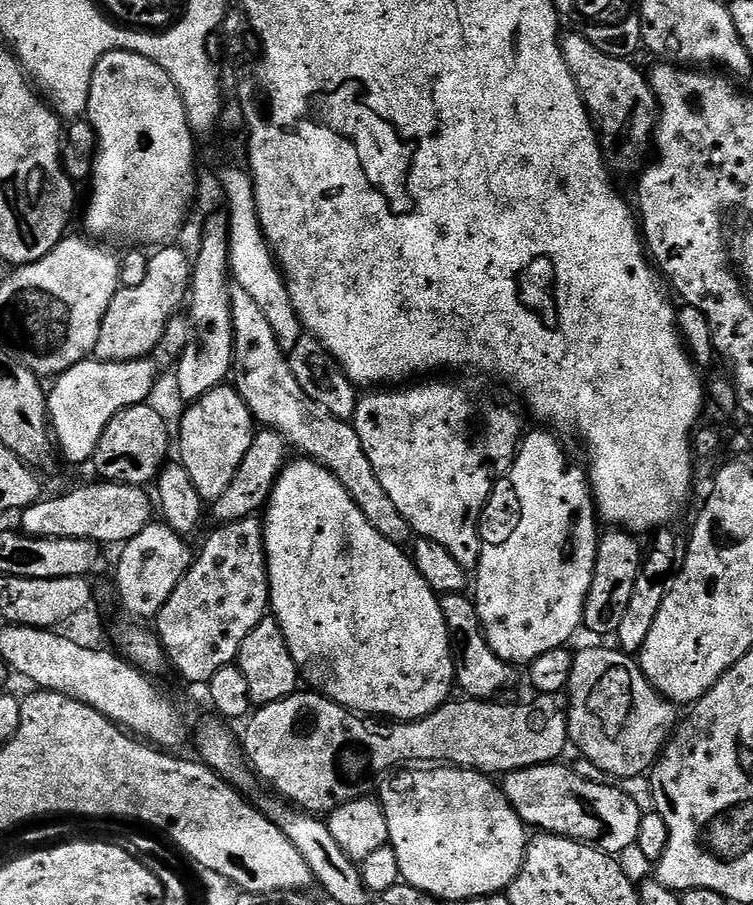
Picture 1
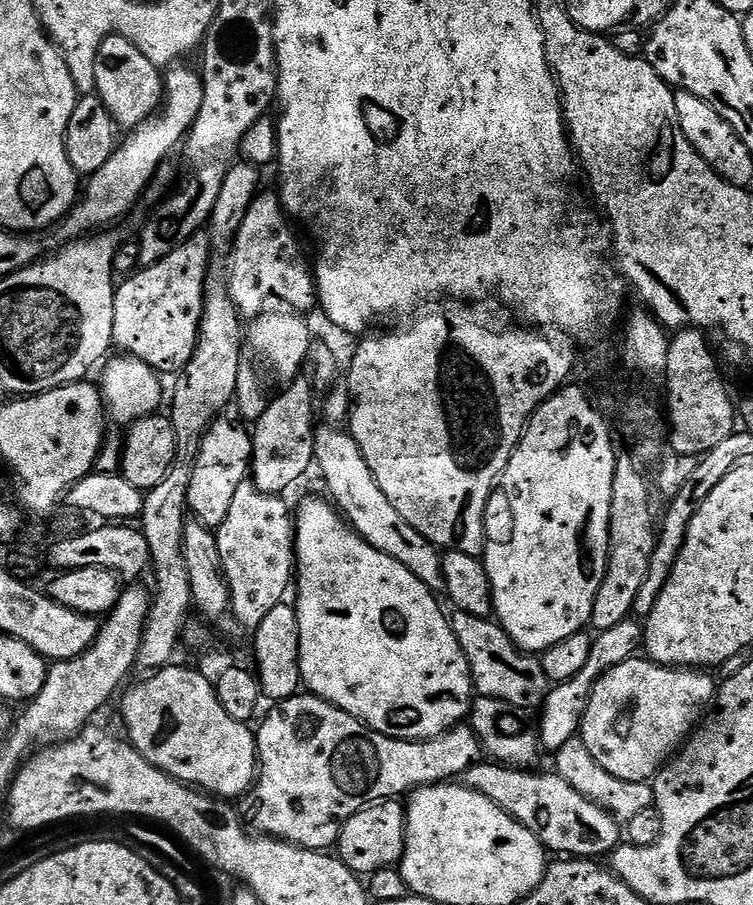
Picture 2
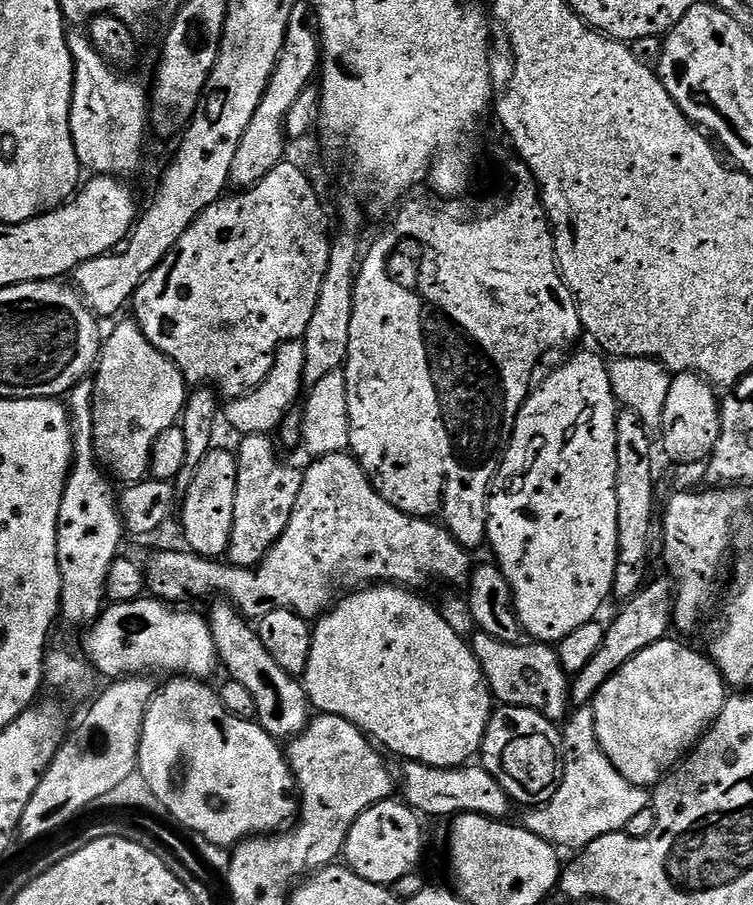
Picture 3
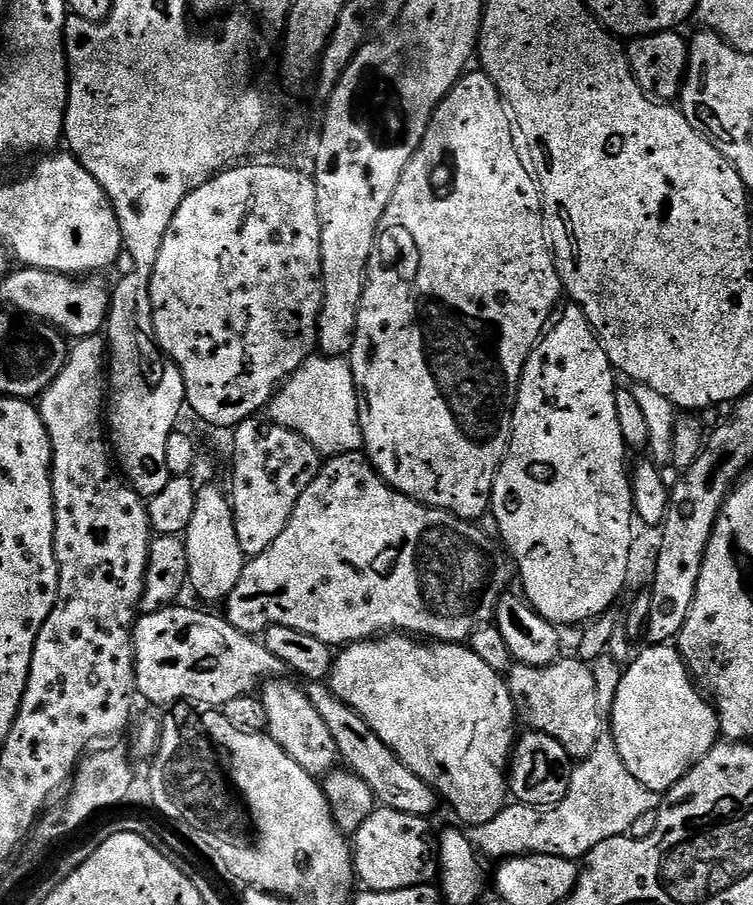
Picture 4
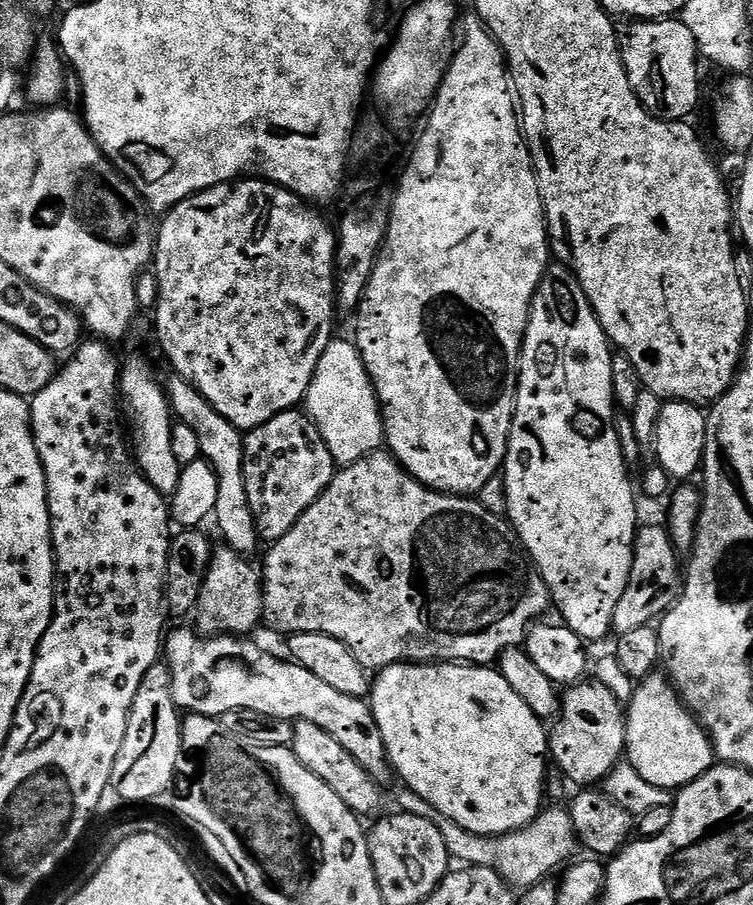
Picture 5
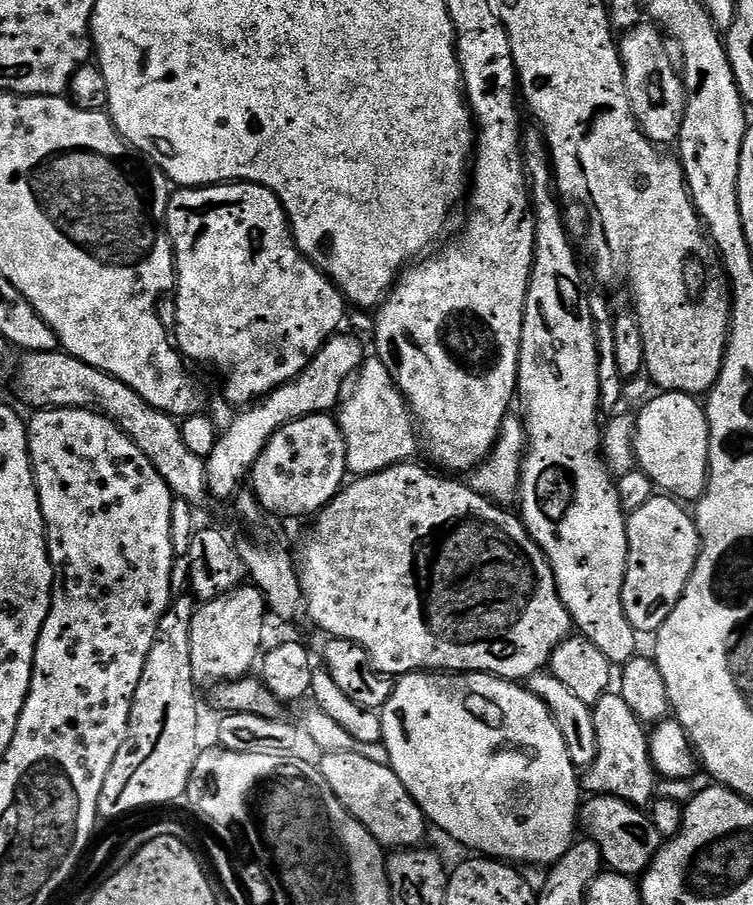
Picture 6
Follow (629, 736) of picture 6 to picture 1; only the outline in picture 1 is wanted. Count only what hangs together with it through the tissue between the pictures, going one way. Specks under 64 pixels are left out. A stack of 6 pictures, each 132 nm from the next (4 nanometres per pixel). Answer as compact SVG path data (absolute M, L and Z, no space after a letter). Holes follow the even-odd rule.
M455 592L440 596L442 618L446 618L448 637L452 643L452 659L456 661L455 687L460 688L465 697L473 700L495 701L499 692L504 692L516 680L517 669L507 664L490 650L476 613L476 605L471 595Z

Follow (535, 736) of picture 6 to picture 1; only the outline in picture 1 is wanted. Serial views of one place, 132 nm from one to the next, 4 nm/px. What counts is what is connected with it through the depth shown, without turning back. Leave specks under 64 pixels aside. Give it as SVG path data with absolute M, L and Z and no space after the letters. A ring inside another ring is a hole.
M289 459L284 469L280 471L279 478L276 479L276 485L262 516L262 523L264 525L264 549L268 559L268 585L272 595L270 612L280 624L290 654L296 663L296 671L302 677L303 683L304 680L308 683L305 685L309 689L319 692L321 696L327 696L329 700L357 714L369 712L372 716L389 716L392 722L421 720L423 716L428 716L443 704L449 703L456 682L456 661L452 659L452 643L448 637L446 618L442 618L440 596L428 585L426 578L422 578L411 555L401 545L390 542L385 536L378 534L374 526L370 526L366 514L358 510L346 486L338 482L336 475L323 468L317 460Z

